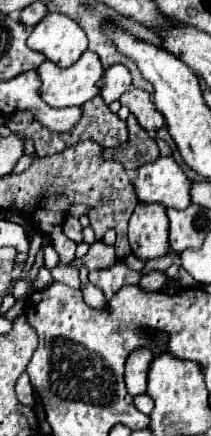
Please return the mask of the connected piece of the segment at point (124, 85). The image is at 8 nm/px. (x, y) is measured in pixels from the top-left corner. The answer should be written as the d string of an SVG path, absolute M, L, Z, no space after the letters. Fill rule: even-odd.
M111 65L103 73L103 83L99 83L99 89L101 89L99 95L109 105L109 103L117 101L129 87L131 87L131 73L127 71L127 67L125 65Z

